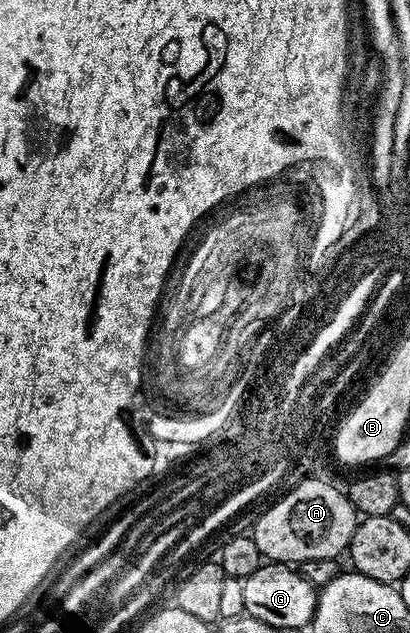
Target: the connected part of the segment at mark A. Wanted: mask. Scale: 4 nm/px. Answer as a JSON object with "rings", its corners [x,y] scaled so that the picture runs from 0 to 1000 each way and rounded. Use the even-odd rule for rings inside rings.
{"rings":[[[741,757],[705,773],[698,785],[685,785],[617,829],[612,847],[627,856],[639,882],[666,889],[741,889],[768,883],[829,882],[849,869],[861,840],[871,837],[876,812],[851,793],[849,784],[793,760]]]}

